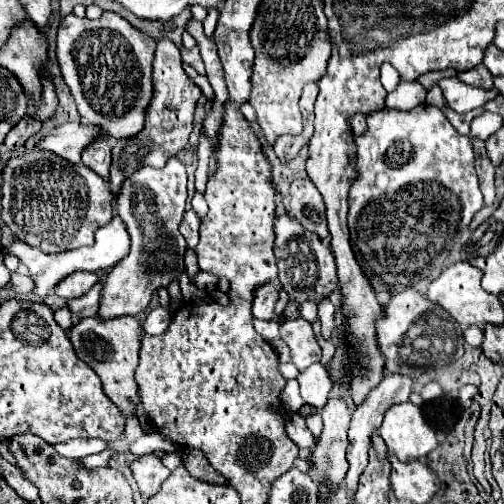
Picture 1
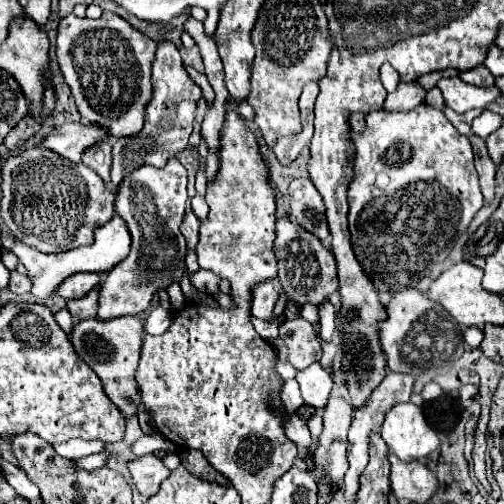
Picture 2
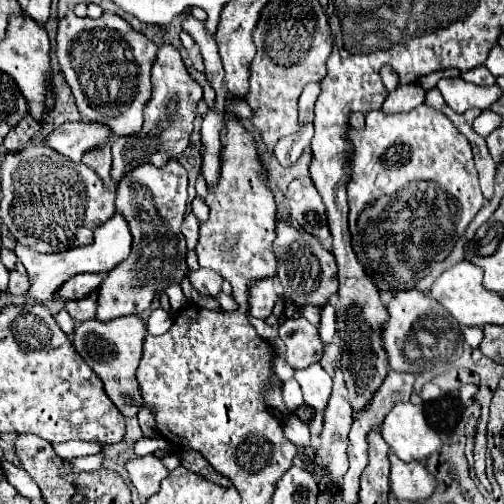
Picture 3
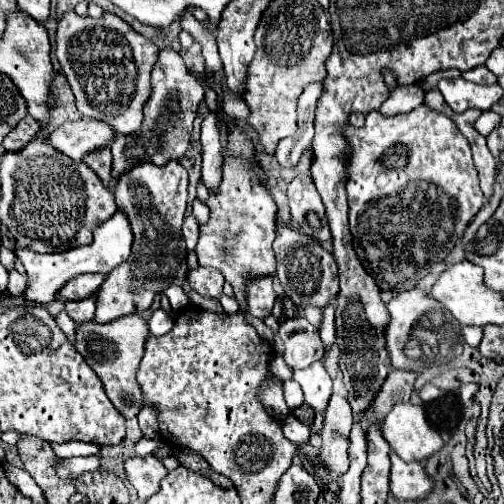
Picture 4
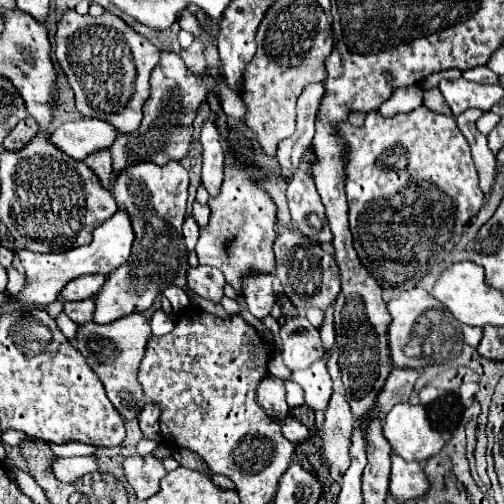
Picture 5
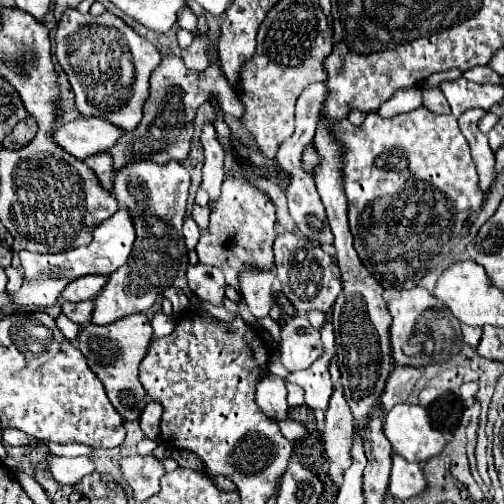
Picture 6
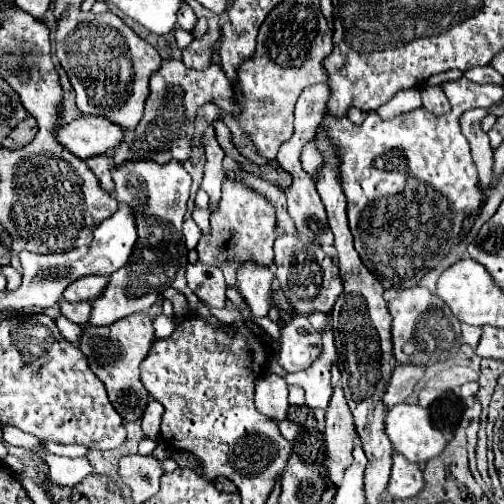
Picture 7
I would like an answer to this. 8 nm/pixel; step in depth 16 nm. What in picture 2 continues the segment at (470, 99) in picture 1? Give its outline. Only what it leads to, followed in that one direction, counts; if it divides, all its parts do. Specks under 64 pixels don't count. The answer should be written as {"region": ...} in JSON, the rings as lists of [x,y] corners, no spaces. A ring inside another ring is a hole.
{"region":[[[460,78],[444,80],[444,96],[452,102],[452,110],[466,112],[472,108],[486,108],[498,96],[498,88],[480,88],[474,84],[464,84]]]}

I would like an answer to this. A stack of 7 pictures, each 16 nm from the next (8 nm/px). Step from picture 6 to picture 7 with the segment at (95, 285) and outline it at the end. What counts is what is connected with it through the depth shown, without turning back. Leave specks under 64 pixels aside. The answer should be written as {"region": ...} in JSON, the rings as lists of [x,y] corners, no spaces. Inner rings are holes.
{"region":[[[86,276],[84,280],[76,280],[76,284],[68,286],[68,292],[64,292],[64,300],[68,302],[92,302],[108,286],[108,276]]]}

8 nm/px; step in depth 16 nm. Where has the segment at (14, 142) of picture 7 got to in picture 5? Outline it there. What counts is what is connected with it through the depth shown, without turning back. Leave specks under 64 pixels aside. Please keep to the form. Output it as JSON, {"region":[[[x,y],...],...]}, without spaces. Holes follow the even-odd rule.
{"region":[[[28,116],[28,118],[24,118],[24,120],[20,120],[16,124],[16,128],[4,138],[2,146],[6,150],[20,150],[36,136],[36,132],[38,132],[38,124],[36,124],[36,120],[32,116]]]}

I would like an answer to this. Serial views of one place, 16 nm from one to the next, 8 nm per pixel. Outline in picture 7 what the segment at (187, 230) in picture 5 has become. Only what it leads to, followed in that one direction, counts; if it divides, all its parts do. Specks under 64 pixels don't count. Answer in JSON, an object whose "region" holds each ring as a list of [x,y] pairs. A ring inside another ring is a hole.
{"region":[[[188,218],[188,220],[184,222],[184,240],[186,240],[186,248],[188,248],[188,250],[196,248],[196,244],[198,244],[200,238],[202,238],[200,228],[196,226],[196,222],[194,222],[192,218]]]}

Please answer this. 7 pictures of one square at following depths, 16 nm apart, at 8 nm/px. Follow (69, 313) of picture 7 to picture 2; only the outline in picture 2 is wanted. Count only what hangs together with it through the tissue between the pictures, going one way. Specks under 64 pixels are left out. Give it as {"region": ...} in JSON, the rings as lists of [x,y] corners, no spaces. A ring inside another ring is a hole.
{"region":[[[94,288],[88,296],[84,298],[78,298],[78,300],[68,300],[66,304],[66,310],[72,314],[72,318],[78,322],[78,320],[88,320],[88,318],[94,318],[96,316],[96,308],[98,308],[98,288]]]}

